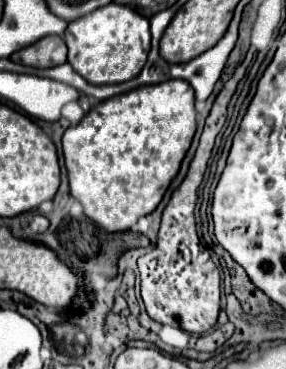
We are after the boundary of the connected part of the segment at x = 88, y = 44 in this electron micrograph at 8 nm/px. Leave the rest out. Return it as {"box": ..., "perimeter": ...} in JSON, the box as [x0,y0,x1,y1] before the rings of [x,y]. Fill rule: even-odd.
{"box":[63,2,151,84],"perimeter":[[[115,2],[69,22],[63,40],[69,48],[67,62],[89,84],[119,84],[131,80],[143,68],[151,48],[149,20],[129,6]]]}

